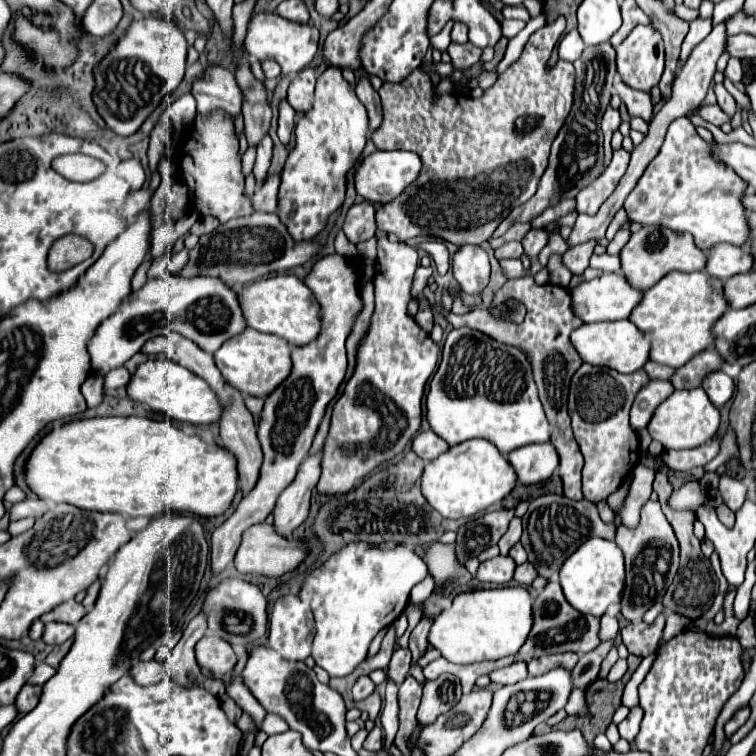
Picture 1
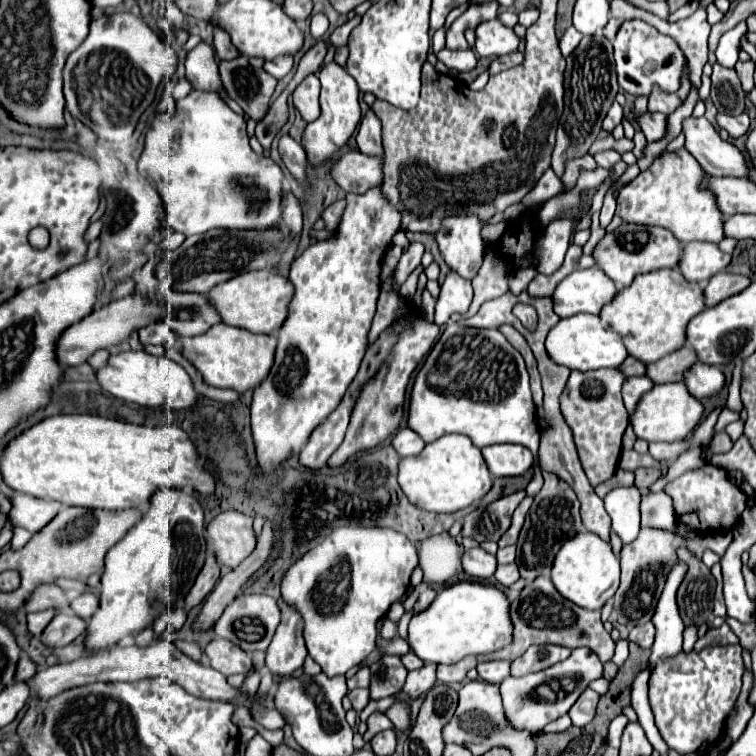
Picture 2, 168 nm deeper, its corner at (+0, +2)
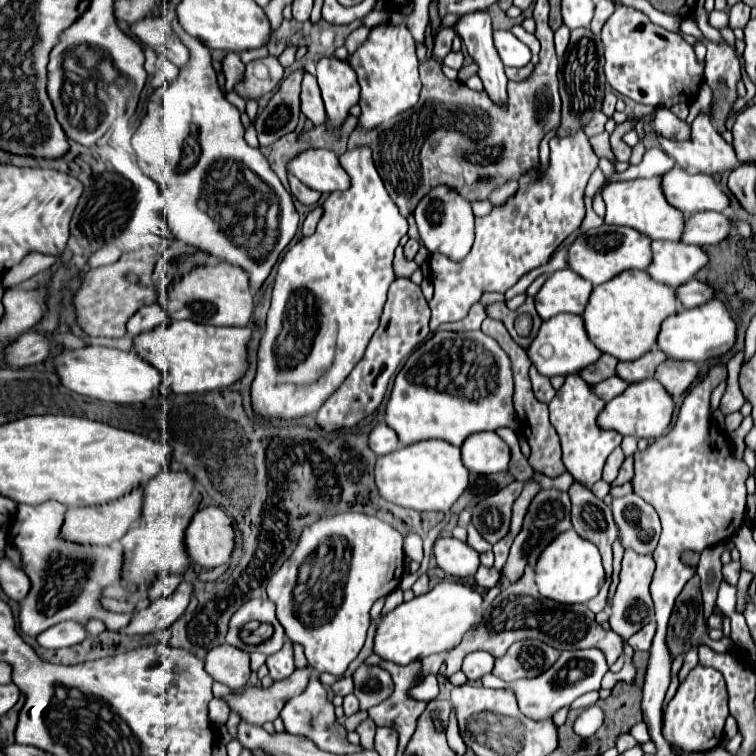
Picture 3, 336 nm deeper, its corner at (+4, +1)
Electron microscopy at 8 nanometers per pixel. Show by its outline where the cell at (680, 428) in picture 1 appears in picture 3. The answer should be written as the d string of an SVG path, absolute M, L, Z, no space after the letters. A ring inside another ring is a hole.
M648 379L644 383L632 383L620 397L608 401L608 405L604 407L604 413L600 413L598 417L598 425L638 439L640 437L658 439L668 431L674 411L676 411L676 405L672 395L656 379Z

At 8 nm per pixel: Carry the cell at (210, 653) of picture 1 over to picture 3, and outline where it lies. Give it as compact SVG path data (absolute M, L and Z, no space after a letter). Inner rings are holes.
M224 643L210 649L204 659L204 669L216 681L226 683L232 691L240 691L250 677L250 657L248 653Z

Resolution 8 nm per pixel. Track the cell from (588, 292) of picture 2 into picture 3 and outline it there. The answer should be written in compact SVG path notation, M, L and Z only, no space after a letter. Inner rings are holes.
M572 269L556 271L548 277L536 295L536 311L542 319L550 319L558 313L584 313L592 295L592 283Z

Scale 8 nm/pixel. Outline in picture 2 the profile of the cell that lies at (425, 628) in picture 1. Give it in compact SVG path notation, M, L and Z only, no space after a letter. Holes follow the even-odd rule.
M432 588L422 590L420 596L418 596L418 600L416 600L416 604L414 604L414 612L422 612L434 598L436 598L436 590L432 590Z

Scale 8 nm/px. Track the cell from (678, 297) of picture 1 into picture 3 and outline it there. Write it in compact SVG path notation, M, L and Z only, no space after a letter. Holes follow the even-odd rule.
M628 269L620 273L620 277L594 287L588 309L582 317L588 329L588 337L598 349L614 355L618 361L636 361L658 345L662 321L680 309L682 305L674 287L654 281L646 271Z

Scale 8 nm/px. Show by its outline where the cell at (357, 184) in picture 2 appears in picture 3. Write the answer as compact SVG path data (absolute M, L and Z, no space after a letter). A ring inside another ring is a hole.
M304 149L288 163L286 169L304 181L304 185L320 193L350 189L350 175L328 149Z

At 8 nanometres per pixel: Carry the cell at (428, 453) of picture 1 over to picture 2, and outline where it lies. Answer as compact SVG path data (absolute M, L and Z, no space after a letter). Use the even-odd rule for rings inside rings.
M402 426L398 428L398 432L392 436L392 448L400 454L400 456L416 456L422 448L424 448L424 442L422 438L412 432L408 426Z

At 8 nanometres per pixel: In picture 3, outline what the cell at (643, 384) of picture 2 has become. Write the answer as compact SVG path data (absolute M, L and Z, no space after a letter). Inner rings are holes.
M610 377L610 379L594 385L594 389L596 389L598 397L602 397L604 401L612 401L612 399L618 397L620 393L624 393L628 385L630 385L630 383L624 381L624 379L620 379L620 377Z

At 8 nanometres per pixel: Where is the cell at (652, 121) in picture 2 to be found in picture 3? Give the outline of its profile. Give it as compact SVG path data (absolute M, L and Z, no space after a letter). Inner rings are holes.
M708 113L698 115L698 127L692 129L692 141L670 141L660 133L656 133L656 139L664 153L692 173L728 173L738 165L732 145L718 135Z

